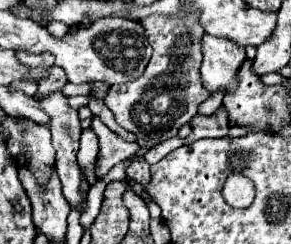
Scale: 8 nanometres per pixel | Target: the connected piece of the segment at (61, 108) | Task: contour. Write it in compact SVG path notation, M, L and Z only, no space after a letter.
M52 66L48 68L50 76L46 80L42 80L38 84L38 90L44 98L36 98L40 102L40 106L48 112L48 116L52 118L50 122L50 132L52 132L52 144L56 148L56 170L58 170L58 178L60 178L60 184L62 184L62 194L64 198L68 200L70 208L78 210L80 214L86 210L86 200L84 200L84 192L80 190L80 184L82 184L82 174L80 174L80 166L76 162L76 152L80 148L80 134L82 134L82 128L80 128L80 118L78 118L78 112L72 110L68 104L66 104L66 96L60 92L60 88L68 82L66 80L66 74L58 68L58 66Z

